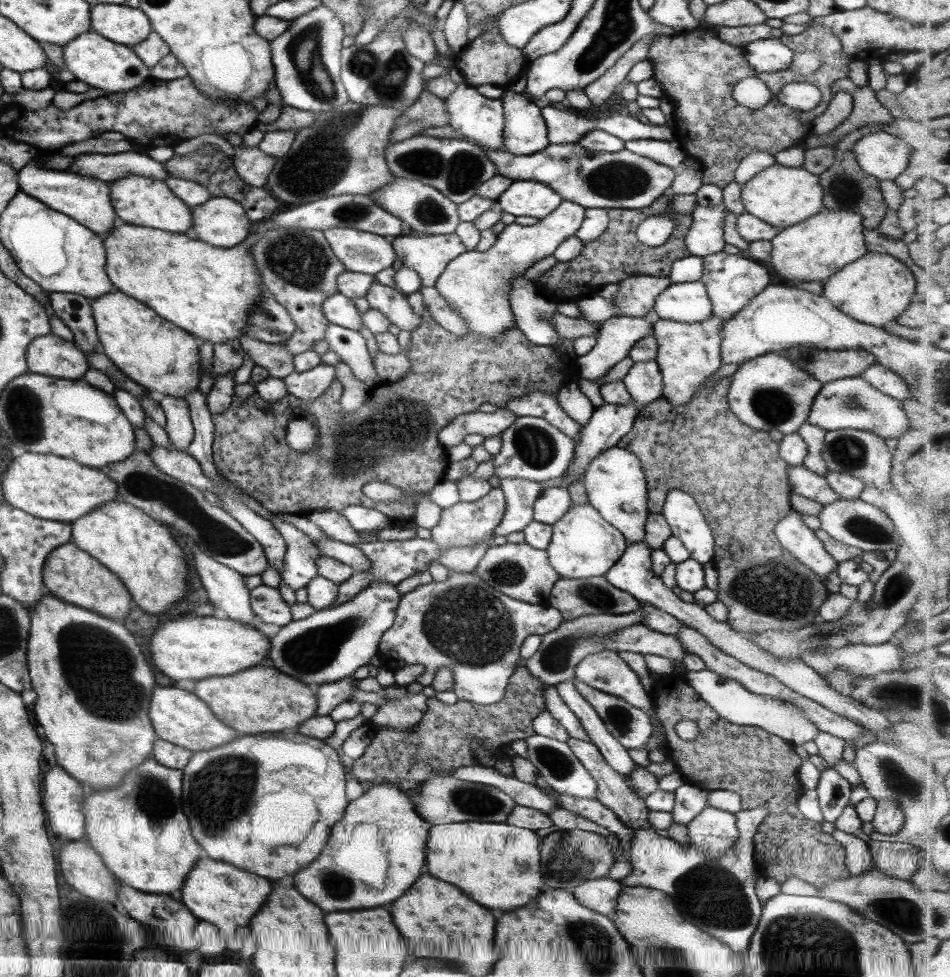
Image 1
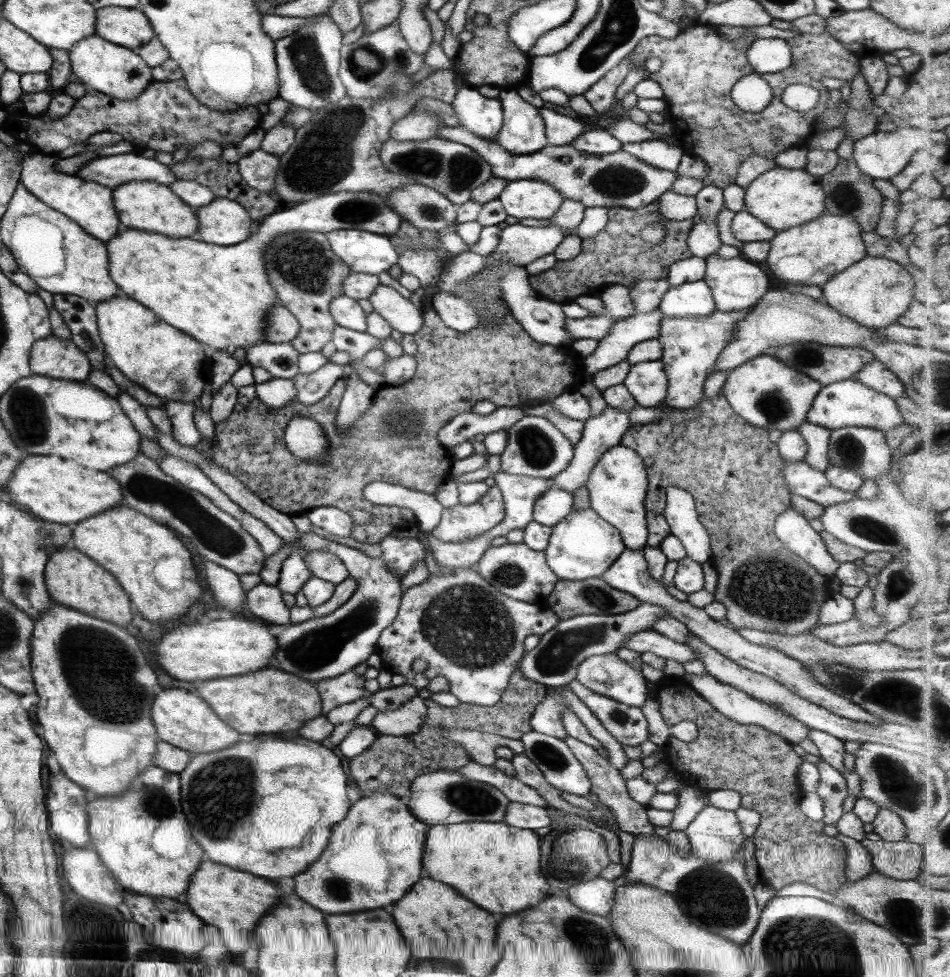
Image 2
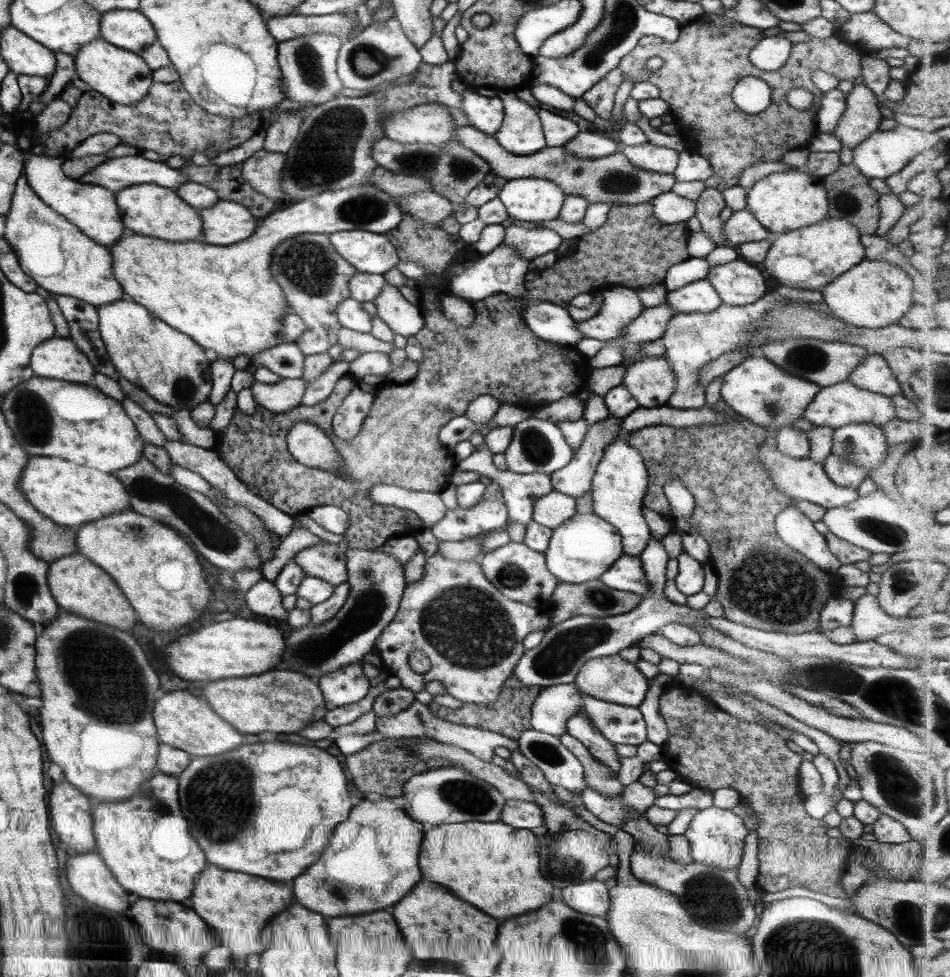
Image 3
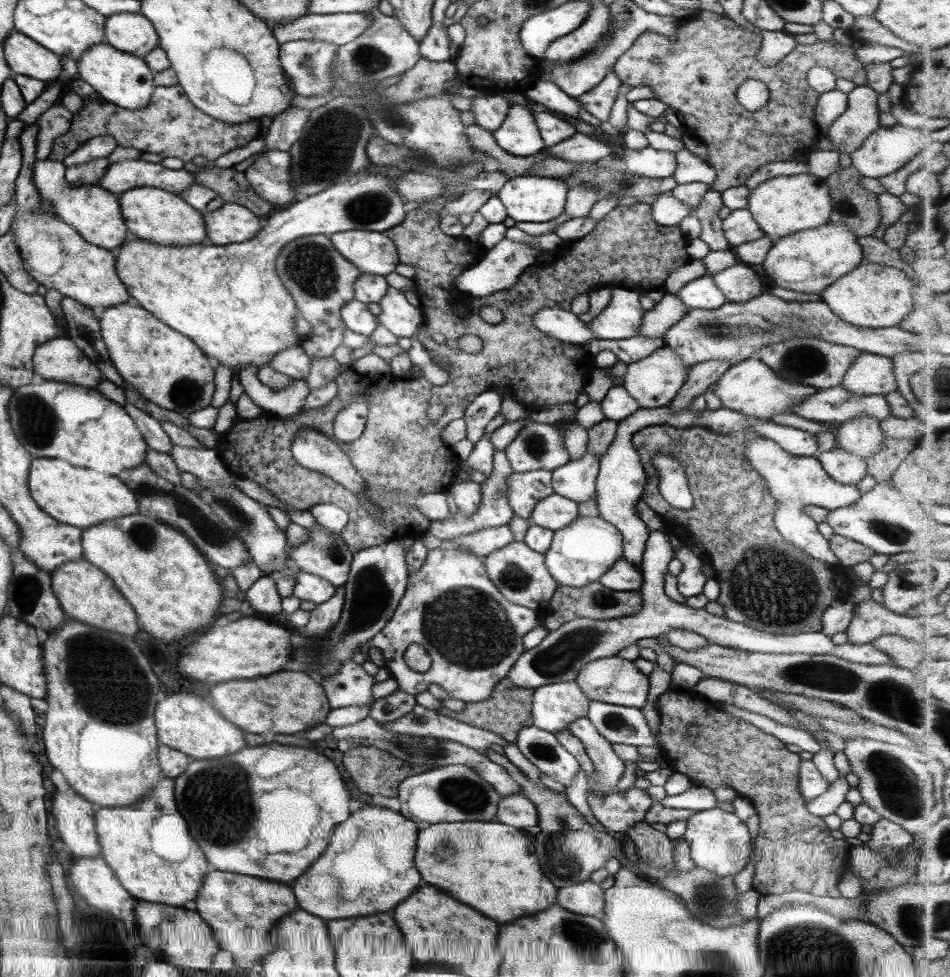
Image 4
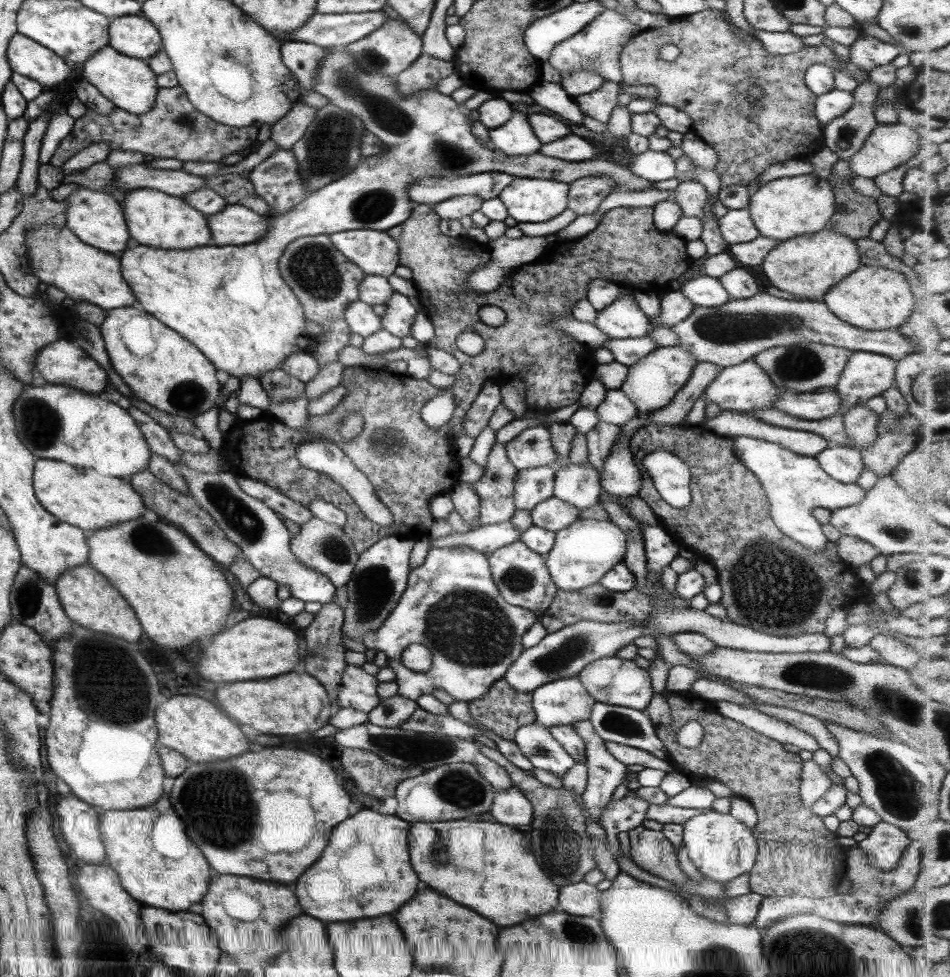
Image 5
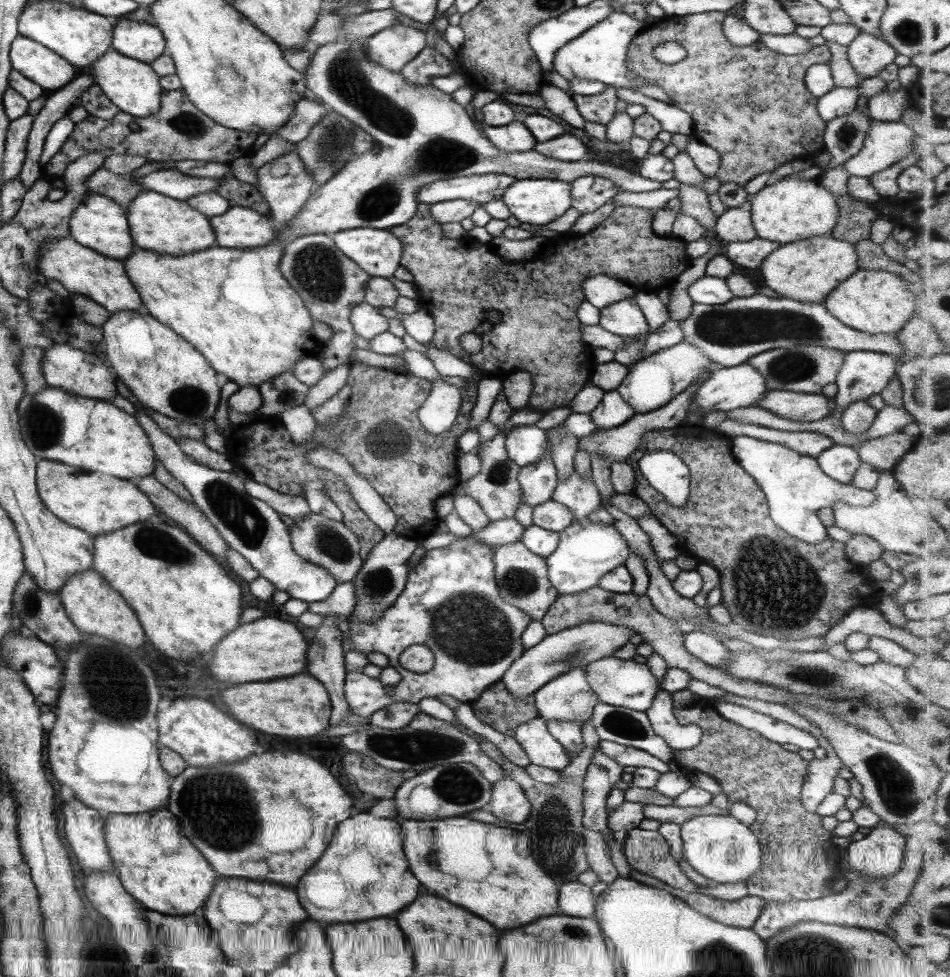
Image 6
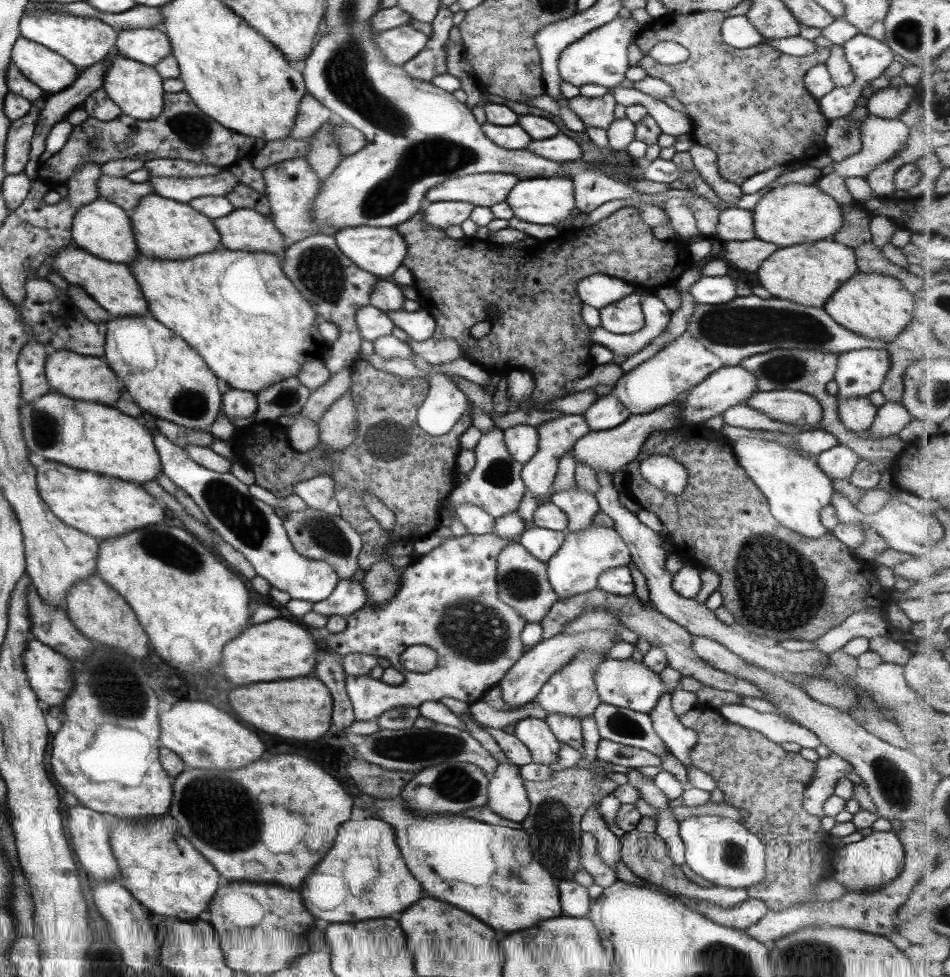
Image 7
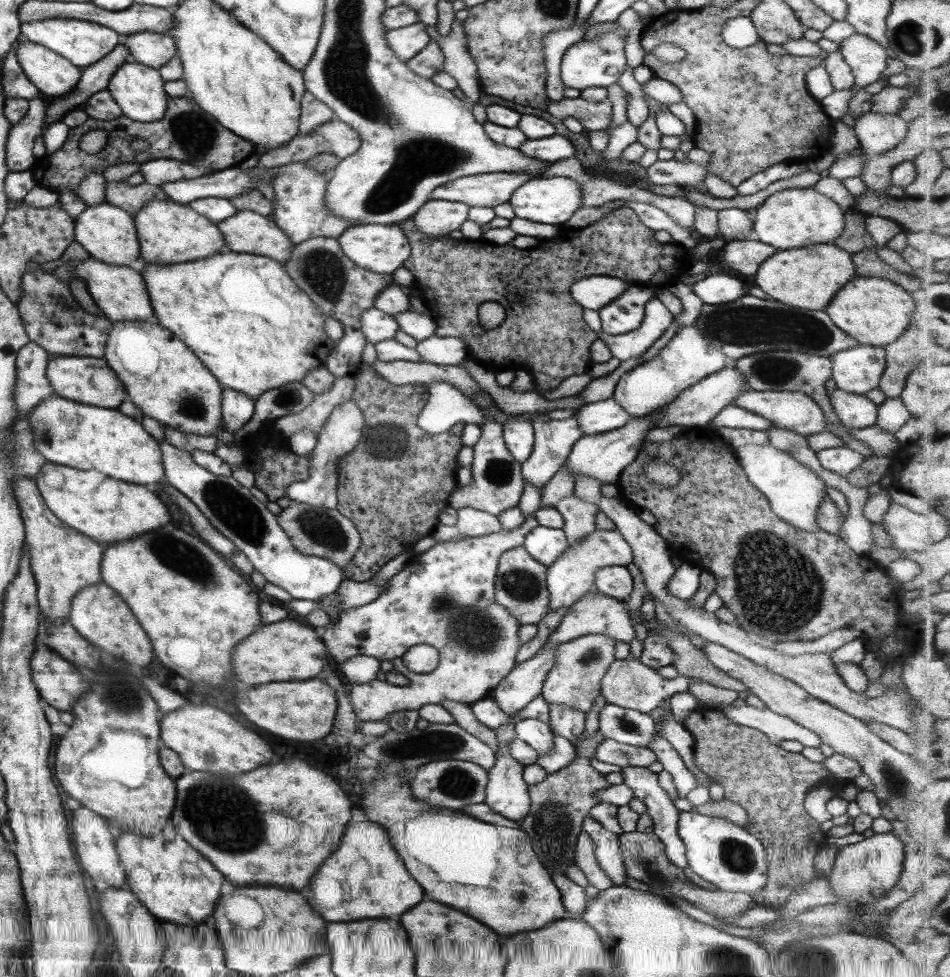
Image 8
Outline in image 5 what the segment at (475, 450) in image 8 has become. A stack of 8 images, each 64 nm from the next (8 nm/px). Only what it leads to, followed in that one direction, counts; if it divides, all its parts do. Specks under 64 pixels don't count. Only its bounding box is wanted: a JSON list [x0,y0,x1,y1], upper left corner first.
[467,442,516,530]

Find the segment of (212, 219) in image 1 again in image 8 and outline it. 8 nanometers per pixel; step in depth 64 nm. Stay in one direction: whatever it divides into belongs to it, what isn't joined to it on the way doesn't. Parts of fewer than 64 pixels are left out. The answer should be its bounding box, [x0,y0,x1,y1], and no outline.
[215,210,294,264]

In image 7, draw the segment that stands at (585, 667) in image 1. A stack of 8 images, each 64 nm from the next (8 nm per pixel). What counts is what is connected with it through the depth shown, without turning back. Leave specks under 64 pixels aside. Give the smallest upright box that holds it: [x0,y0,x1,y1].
[592,657,669,714]

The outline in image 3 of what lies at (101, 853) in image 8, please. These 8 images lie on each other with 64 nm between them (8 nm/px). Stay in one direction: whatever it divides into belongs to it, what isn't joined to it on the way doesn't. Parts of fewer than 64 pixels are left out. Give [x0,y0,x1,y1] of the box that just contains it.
[46,779,96,853]

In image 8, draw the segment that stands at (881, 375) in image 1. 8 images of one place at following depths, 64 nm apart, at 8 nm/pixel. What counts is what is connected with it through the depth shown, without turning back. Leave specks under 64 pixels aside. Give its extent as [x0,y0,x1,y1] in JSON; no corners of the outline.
[829,344,885,394]

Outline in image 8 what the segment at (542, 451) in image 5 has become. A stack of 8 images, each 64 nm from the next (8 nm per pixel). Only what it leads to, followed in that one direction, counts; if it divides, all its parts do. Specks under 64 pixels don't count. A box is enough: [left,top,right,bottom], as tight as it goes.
[502,418,533,462]

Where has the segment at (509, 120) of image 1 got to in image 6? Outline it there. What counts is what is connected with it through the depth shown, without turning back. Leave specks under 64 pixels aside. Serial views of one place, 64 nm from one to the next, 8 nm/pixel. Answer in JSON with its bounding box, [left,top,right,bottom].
[481,117,535,153]

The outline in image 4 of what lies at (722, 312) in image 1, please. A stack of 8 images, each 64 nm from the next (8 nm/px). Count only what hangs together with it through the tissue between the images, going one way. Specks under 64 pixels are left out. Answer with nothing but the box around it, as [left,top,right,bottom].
[710,262,763,302]

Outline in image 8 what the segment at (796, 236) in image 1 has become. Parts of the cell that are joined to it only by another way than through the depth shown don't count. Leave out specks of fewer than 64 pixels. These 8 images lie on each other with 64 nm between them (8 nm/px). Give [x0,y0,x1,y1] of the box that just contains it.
[755,243,855,311]

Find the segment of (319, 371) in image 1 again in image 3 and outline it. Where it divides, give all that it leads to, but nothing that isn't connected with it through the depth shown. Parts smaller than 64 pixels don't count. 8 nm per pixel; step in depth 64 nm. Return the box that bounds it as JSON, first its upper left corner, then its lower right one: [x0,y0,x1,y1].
[301,360,348,406]

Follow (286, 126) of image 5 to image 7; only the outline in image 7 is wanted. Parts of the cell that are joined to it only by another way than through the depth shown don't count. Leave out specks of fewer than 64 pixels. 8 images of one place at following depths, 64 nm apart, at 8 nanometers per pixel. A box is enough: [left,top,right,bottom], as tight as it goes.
[288,93,332,140]

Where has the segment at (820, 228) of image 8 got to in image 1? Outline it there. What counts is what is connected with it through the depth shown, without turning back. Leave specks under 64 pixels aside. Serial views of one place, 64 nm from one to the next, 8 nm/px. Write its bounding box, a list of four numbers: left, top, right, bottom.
[740,164,823,229]

